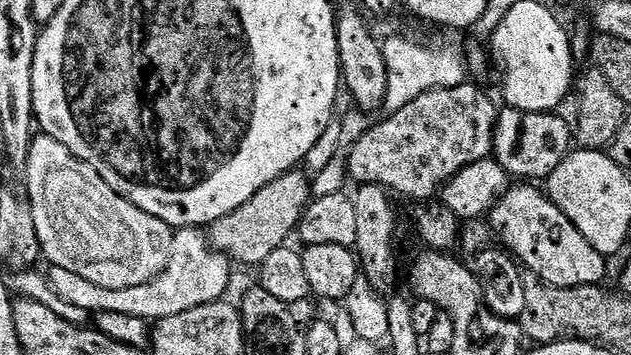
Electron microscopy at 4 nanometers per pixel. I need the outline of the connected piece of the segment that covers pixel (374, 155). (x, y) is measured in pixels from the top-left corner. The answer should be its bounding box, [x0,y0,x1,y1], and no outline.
[348,83,499,203]

